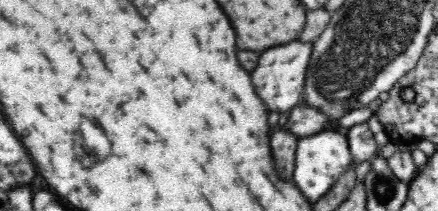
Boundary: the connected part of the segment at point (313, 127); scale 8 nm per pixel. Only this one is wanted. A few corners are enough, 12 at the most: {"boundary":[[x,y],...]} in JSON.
{"boundary":[[309,105],[291,109],[285,130],[298,138],[323,131],[327,114]]}

